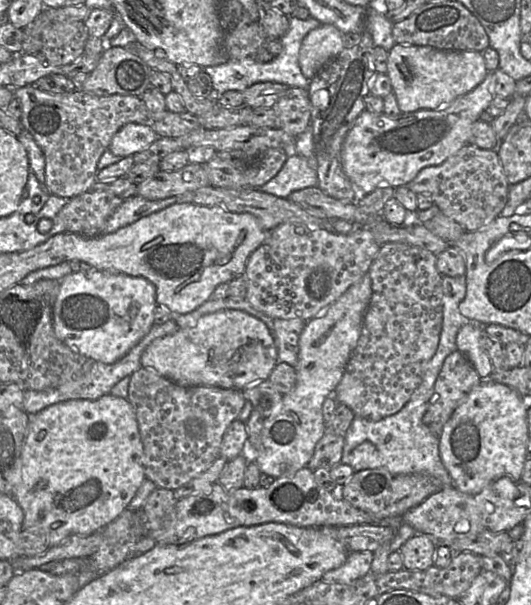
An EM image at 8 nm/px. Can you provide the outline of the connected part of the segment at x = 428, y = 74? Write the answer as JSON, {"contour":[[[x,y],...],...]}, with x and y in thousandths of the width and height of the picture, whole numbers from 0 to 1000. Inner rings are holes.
{"contour":[[[744,71],[733,84],[729,124],[757,187],[831,179],[891,149],[917,121],[908,86],[895,83],[832,83]]]}

